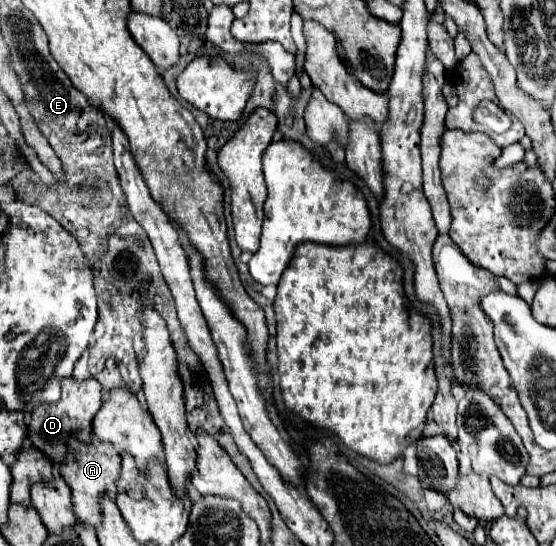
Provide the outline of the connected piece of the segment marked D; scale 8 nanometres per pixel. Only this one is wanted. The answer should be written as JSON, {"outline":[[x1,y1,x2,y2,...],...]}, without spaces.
{"outline":[[74,378,62,380,62,398,56,404,40,404,32,412,32,420,28,424,30,446,38,448,52,464,60,466,68,458,68,440,74,436,80,442,90,444,92,440,92,420,102,408,102,388,96,380,76,382]]}

